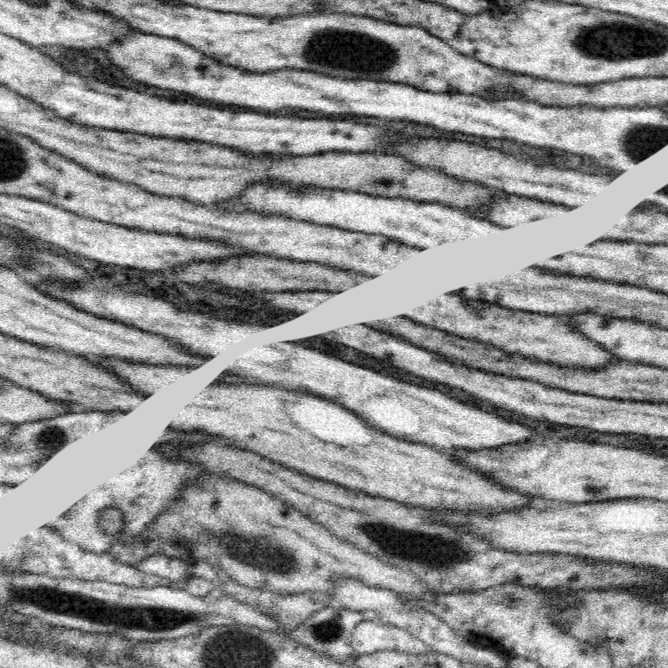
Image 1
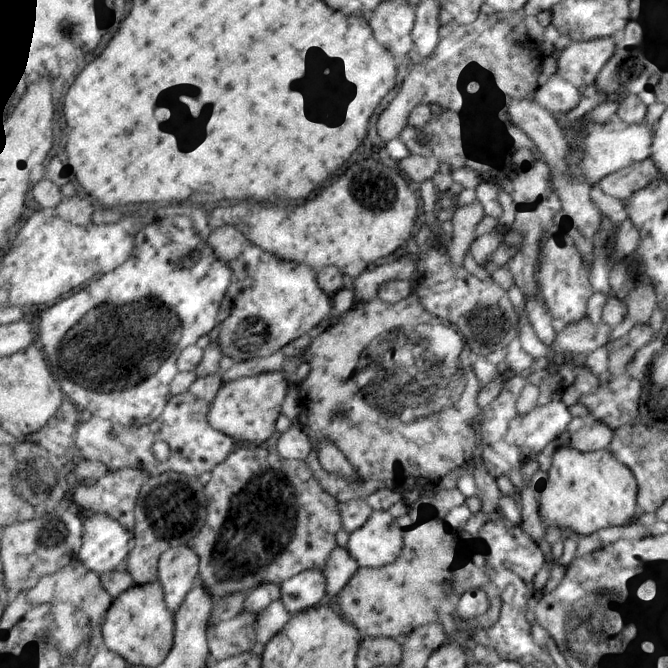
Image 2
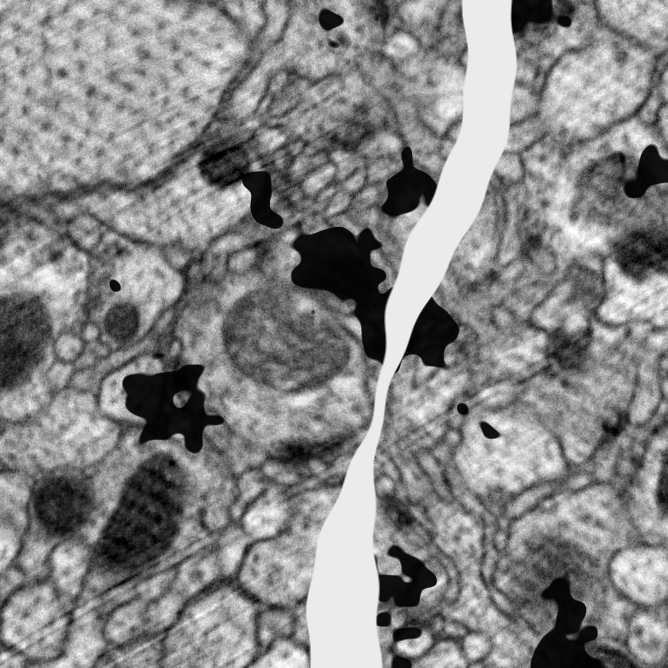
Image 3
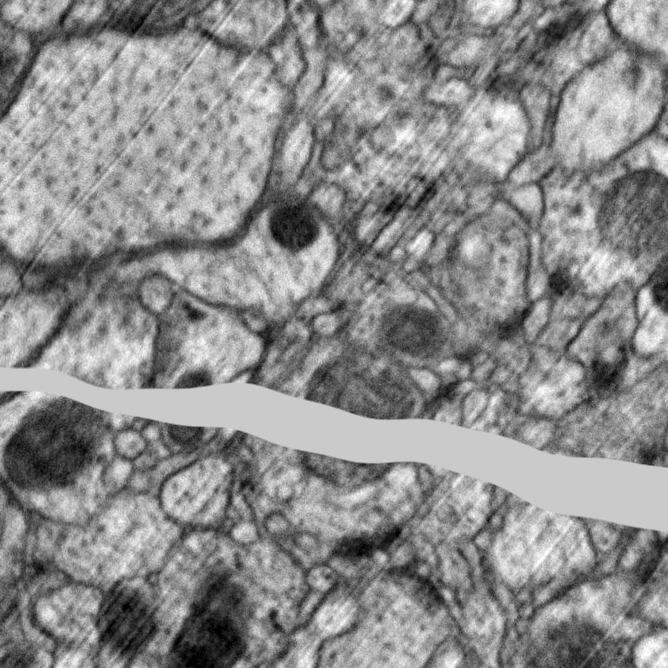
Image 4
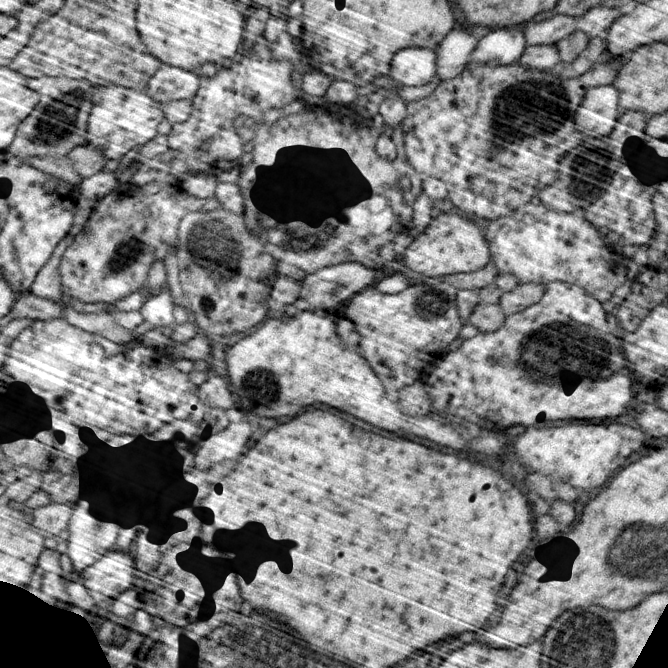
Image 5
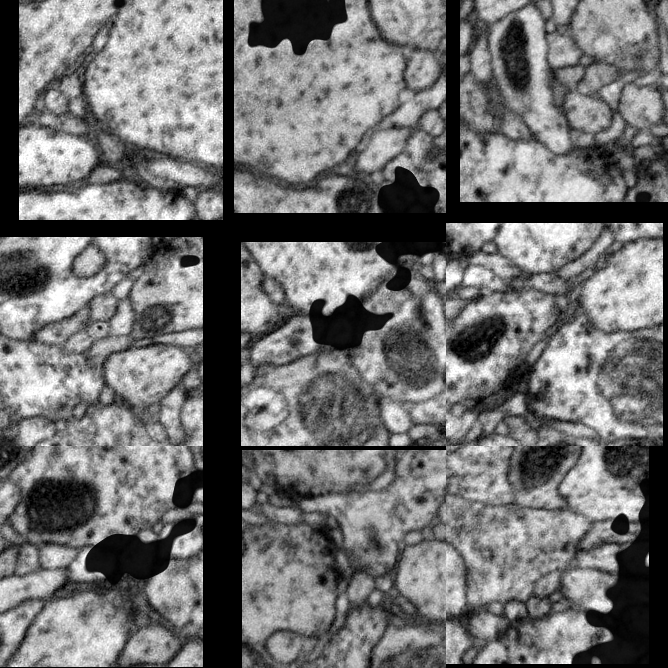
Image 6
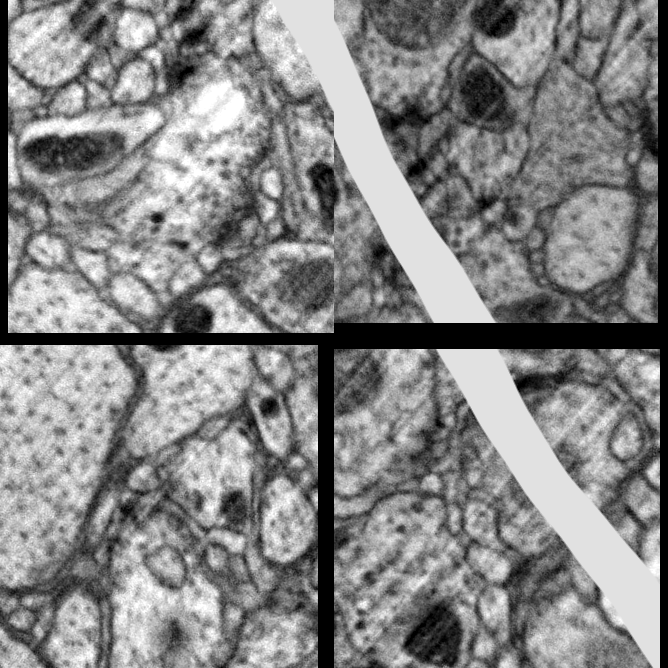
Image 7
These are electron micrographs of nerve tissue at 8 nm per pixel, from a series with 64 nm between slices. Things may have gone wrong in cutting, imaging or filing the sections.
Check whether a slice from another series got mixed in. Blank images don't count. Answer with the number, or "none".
1

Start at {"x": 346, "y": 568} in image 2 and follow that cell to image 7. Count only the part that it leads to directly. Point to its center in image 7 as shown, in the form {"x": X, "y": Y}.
{"x": 491, "y": 564}

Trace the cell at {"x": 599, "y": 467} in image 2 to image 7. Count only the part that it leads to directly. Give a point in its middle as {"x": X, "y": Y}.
{"x": 593, "y": 235}

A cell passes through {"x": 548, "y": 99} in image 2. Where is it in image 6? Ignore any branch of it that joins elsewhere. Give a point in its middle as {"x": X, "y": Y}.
{"x": 518, "y": 46}

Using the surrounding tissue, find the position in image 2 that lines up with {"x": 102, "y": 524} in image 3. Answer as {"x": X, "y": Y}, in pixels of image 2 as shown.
{"x": 208, "y": 535}

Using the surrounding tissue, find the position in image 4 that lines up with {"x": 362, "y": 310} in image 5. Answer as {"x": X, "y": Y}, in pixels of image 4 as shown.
{"x": 247, "y": 349}

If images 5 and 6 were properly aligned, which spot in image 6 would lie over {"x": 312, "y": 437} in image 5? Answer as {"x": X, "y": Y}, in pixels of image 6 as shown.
{"x": 302, "y": 155}

